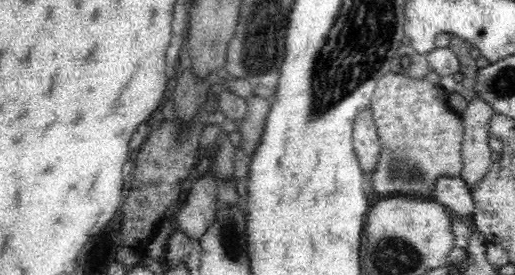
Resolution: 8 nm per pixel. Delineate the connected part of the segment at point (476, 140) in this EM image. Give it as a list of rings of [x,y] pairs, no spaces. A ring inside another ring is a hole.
[[[475,95],[475,99],[465,109],[465,113],[461,113],[465,125],[465,139],[461,147],[461,155],[463,155],[461,177],[467,183],[469,191],[475,189],[475,185],[491,167],[491,147],[489,147],[491,133],[487,125],[493,113],[495,111],[491,109],[491,105],[479,95]]]

